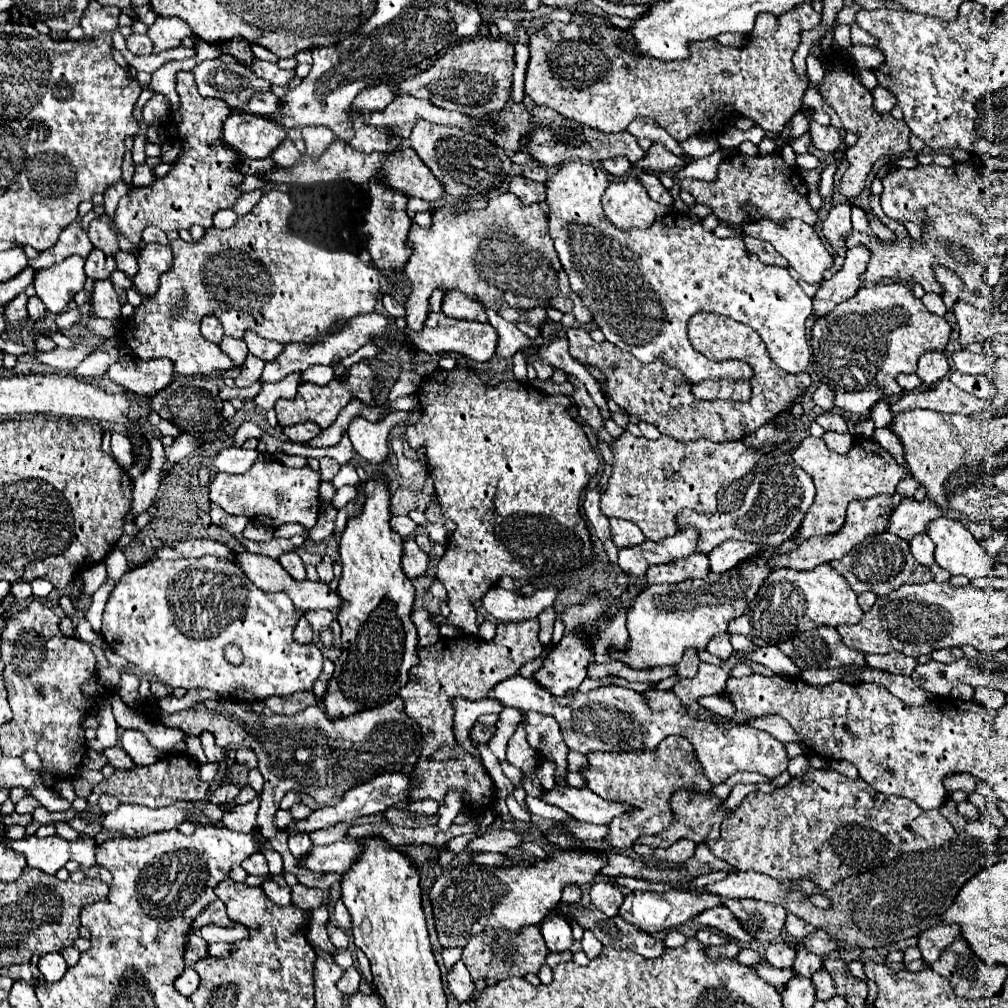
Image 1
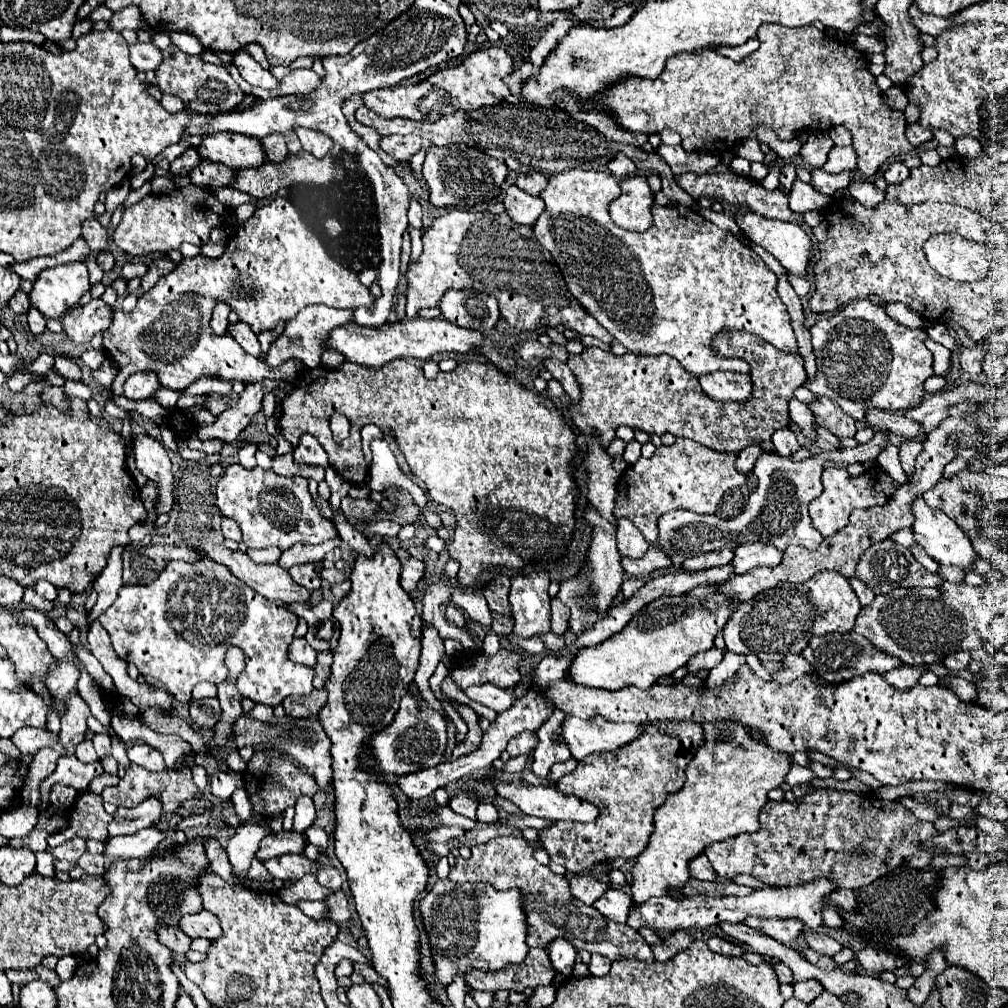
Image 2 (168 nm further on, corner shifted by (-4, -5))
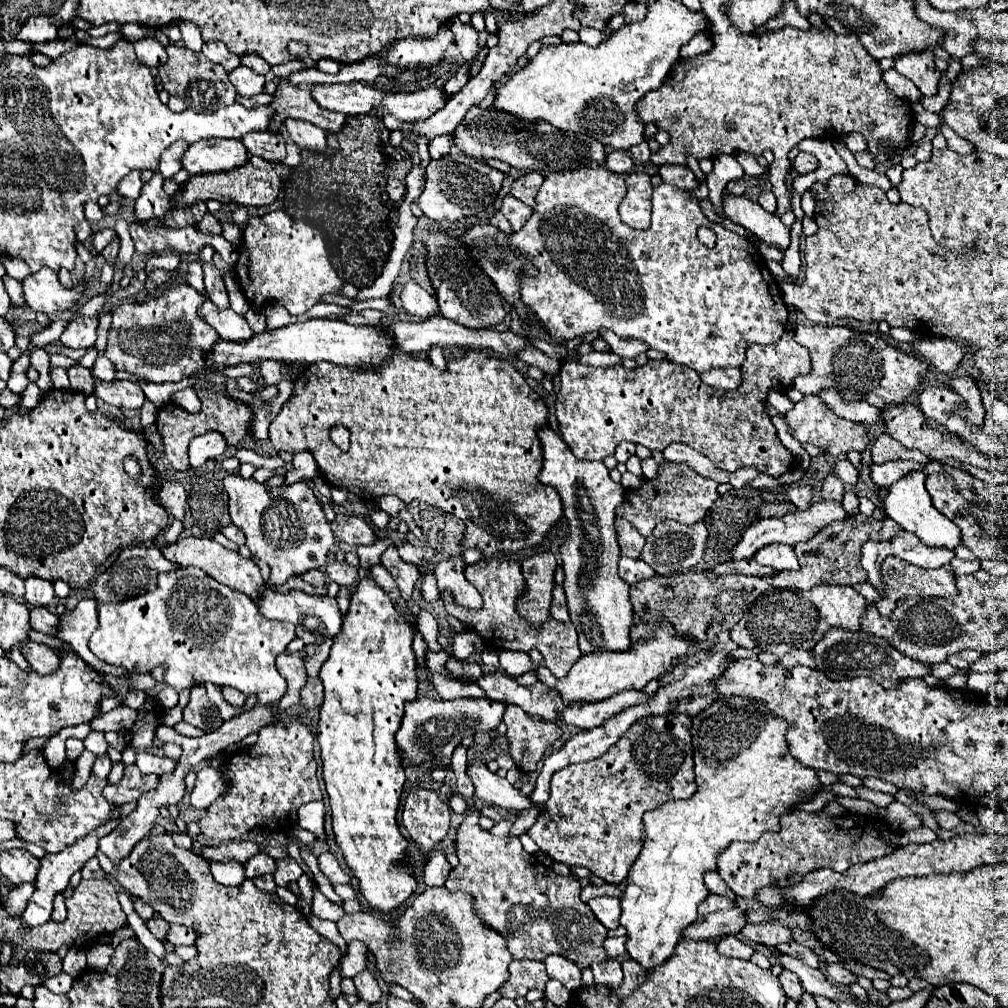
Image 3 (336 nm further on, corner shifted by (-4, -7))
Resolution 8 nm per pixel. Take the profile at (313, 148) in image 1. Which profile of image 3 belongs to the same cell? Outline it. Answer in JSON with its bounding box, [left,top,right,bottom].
[284,117,326,151]

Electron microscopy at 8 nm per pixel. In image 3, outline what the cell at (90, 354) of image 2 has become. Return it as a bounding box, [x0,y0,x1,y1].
[92,357,116,381]

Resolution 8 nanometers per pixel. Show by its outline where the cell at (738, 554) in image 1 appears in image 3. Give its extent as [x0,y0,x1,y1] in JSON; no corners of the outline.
[754,543,798,571]

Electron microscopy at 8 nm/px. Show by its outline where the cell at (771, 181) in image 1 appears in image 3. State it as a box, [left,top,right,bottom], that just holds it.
[660,165,698,191]

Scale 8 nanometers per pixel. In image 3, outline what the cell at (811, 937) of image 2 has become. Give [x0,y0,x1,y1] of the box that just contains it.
[828,963,858,987]

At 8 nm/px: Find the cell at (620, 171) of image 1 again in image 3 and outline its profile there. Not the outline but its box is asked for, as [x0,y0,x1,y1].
[606,149,632,175]

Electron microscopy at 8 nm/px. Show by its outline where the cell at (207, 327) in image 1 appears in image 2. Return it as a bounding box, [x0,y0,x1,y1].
[210,303,230,335]

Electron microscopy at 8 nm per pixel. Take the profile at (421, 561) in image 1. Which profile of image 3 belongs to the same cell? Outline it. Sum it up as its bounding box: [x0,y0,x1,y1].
[382,545,420,601]

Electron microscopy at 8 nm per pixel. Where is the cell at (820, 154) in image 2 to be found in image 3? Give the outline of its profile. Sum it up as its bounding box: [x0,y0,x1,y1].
[794,151,818,175]

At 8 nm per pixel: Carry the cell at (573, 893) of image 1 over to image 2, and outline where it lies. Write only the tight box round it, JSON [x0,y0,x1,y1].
[570,875,608,905]

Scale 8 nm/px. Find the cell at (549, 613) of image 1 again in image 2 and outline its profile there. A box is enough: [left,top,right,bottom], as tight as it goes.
[552,597,570,635]

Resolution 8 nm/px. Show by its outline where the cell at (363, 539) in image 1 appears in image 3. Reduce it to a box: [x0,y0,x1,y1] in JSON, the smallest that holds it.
[318,577,416,911]

